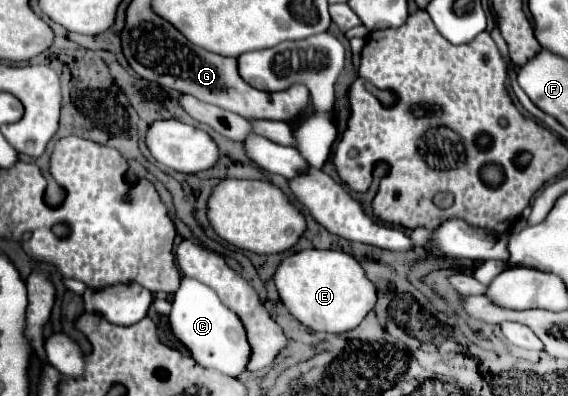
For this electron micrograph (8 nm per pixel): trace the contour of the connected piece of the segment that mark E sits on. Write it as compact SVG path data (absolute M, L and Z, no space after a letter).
M307 249L295 253L277 267L273 279L289 313L313 331L351 331L373 311L377 301L377 287L367 279L361 263L345 251Z

